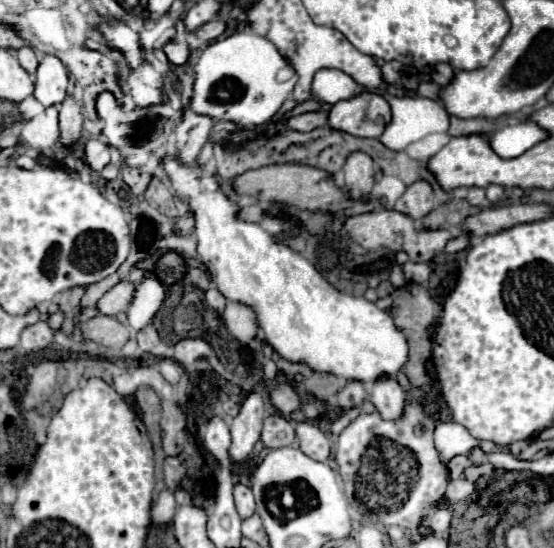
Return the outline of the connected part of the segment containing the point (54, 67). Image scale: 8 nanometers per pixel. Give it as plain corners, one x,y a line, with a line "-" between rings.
44,55
36,73
34,97
44,105
60,105
68,89
68,71
64,63
54,55

